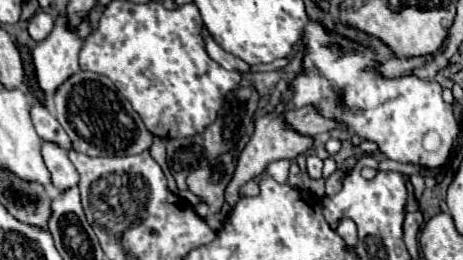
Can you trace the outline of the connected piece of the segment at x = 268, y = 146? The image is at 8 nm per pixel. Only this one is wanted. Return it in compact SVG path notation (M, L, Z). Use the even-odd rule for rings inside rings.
M264 114L262 118L256 120L256 130L254 130L250 142L246 144L246 148L244 148L242 154L240 154L240 166L236 166L234 176L232 176L230 184L226 186L226 192L224 192L226 202L228 202L230 206L234 206L234 204L240 200L238 188L240 188L242 184L246 184L248 180L252 180L252 178L262 176L264 170L266 170L266 166L268 166L270 162L276 162L276 160L282 160L282 158L294 160L298 154L308 152L310 148L312 148L312 138L310 138L310 136L302 136L302 134L298 134L298 132L294 132L294 130L288 130L286 124L284 124L284 120L280 120L280 118L274 116L274 114Z

